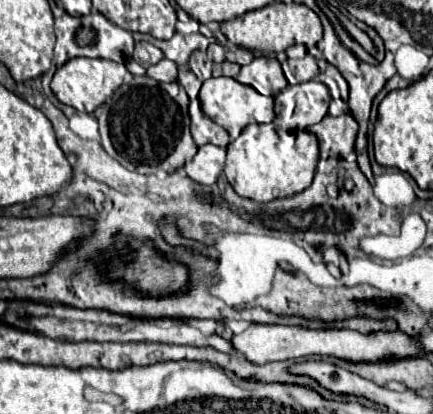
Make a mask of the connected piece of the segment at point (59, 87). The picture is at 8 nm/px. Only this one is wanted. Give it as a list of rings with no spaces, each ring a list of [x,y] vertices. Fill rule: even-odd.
[[[70,59],[68,63],[64,63],[56,73],[54,79],[50,83],[54,95],[58,97],[60,103],[74,107],[80,113],[92,113],[96,107],[100,107],[124,81],[124,75],[128,73],[128,69],[124,67],[124,63],[112,63],[106,59]]]

